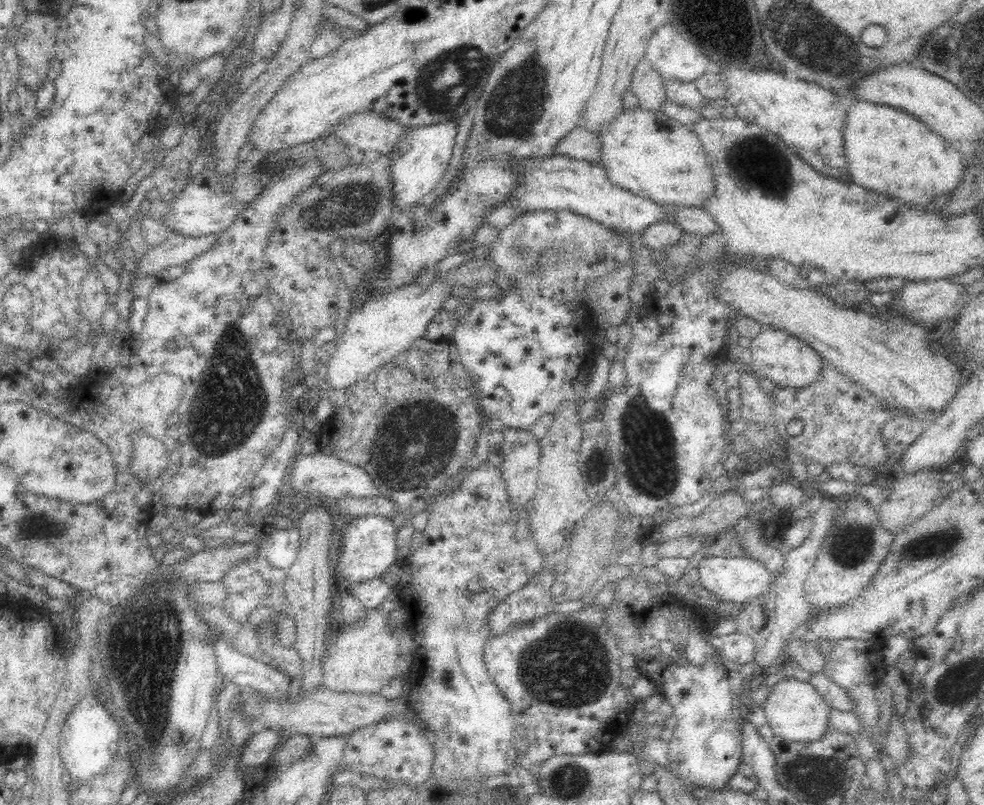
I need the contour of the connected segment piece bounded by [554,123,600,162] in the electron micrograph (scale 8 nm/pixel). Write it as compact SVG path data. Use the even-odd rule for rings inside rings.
M579 123L554 146L554 152L568 158L596 162L600 148L594 138L588 142L588 129Z

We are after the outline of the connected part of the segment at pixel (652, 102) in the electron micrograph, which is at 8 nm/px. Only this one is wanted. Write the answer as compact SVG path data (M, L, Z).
M646 56L640 58L640 62L634 68L629 88L632 94L639 99L641 108L654 107L659 110L667 98L663 92L663 81L658 72L652 69L651 63Z

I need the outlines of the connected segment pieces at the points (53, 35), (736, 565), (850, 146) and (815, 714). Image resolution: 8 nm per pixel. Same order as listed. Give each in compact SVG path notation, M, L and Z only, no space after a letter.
M35 13L11 34L20 65L20 83L33 91L46 80L49 67L55 62L59 28L58 17Z
M705 556L698 562L698 567L695 570L697 570L701 585L710 594L715 594L722 606L730 606L731 608L752 606L752 600L768 590L772 578L772 574L764 565L749 557Z
M856 102L848 110L846 126L843 128L844 152L847 168L852 182L862 185L867 189L876 188L878 192L890 197L900 199L902 203L917 206L928 205L934 202L934 196L948 194L959 185L963 178L966 164L961 158L961 153L953 148L942 136L930 130L927 124L918 120L908 112L896 110L884 104L870 104L870 102Z
M779 676L770 681L770 693L763 703L766 724L770 726L775 735L788 738L790 741L811 741L817 739L829 725L829 704L823 701L822 696L806 681L798 681Z

